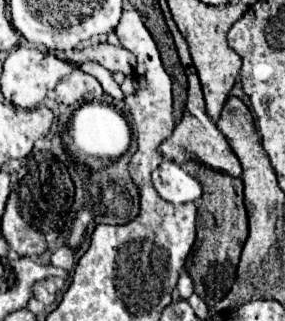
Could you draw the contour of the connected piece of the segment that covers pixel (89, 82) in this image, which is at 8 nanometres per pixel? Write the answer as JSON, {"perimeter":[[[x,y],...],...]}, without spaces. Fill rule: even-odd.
{"perimeter":[[[80,69],[72,71],[56,85],[56,101],[62,105],[80,105],[102,97],[100,83],[92,77],[82,73]]]}

